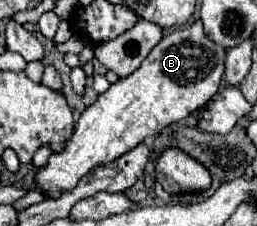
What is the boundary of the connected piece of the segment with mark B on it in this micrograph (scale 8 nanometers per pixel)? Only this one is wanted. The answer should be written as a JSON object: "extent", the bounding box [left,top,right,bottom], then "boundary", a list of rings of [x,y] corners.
{"extent":[37,21,225,197],"boundary":[[[201,21],[163,37],[135,73],[113,83],[81,113],[63,153],[53,153],[49,163],[37,173],[37,187],[47,197],[57,197],[73,189],[93,167],[115,161],[143,143],[145,137],[159,135],[167,125],[203,109],[219,91],[225,73],[225,53],[221,45],[205,37]]]}

